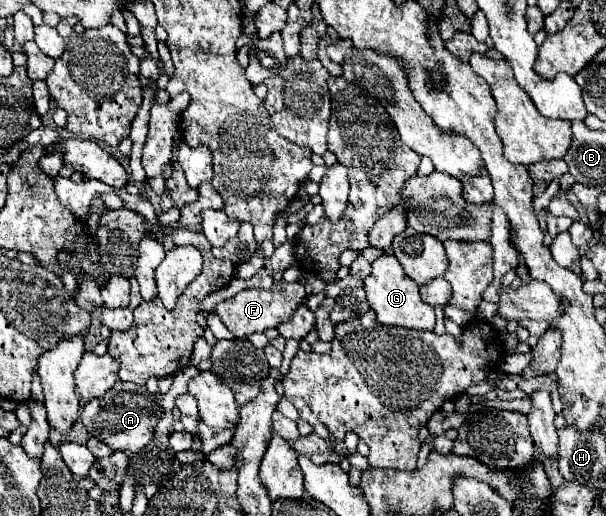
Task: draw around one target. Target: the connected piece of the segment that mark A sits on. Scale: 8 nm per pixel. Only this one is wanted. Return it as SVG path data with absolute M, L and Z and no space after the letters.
M117 380L115 386L109 388L105 396L89 400L85 404L85 408L81 412L81 422L85 424L89 434L93 434L97 440L105 442L111 450L139 452L153 440L155 426L163 416L161 400L163 400L161 394L151 394L143 384Z

